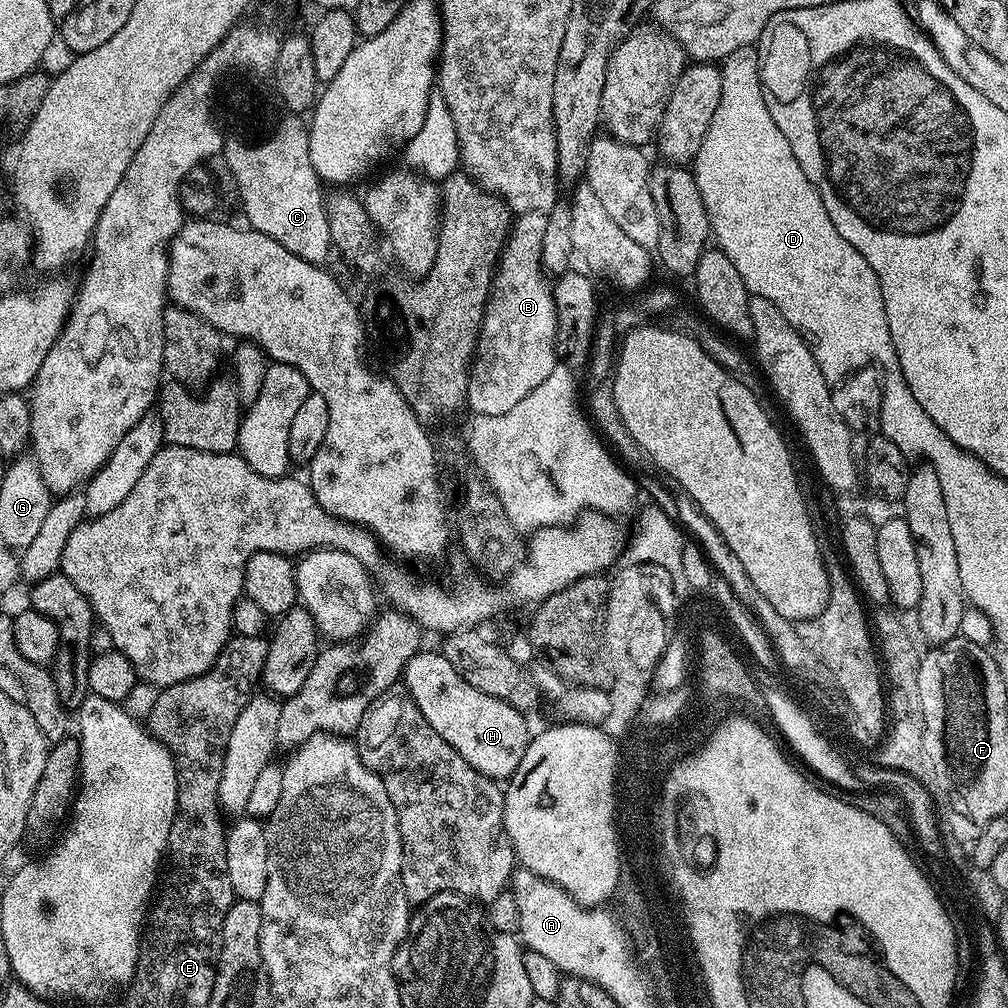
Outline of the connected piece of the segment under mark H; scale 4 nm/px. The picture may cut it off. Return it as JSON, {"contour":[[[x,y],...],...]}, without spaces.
{"contour":[[[439,651],[416,652],[414,658],[410,658],[410,662],[406,662],[404,667],[402,688],[411,696],[418,710],[422,710],[428,725],[438,734],[442,734],[442,738],[450,742],[450,746],[454,746],[454,750],[458,750],[458,754],[462,754],[462,758],[466,758],[466,762],[474,766],[474,770],[478,770],[483,776],[492,777],[497,782],[507,781],[518,770],[518,762],[522,762],[530,739],[528,724],[524,721],[525,715],[508,704],[507,700],[491,697],[490,694],[470,686]]]}

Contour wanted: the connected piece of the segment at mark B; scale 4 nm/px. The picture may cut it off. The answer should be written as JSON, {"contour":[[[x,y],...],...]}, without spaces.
{"contour":[[[528,211],[513,219],[493,273],[492,288],[469,367],[465,400],[467,409],[477,416],[506,414],[558,366],[556,303],[541,262],[546,217],[543,212]]]}

